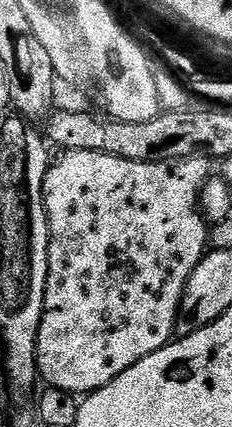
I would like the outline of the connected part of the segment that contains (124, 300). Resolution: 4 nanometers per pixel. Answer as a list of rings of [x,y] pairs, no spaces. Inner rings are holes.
[[[91,150],[66,151],[54,159],[45,175],[45,209],[49,223],[49,269],[45,287],[45,309],[37,335],[37,370],[42,381],[50,388],[67,390],[74,394],[98,392],[107,382],[119,378],[123,370],[135,366],[147,354],[155,354],[164,344],[174,339],[177,316],[181,313],[181,299],[193,271],[210,247],[209,230],[200,210],[201,191],[211,179],[210,161],[202,156],[190,160],[175,160],[168,164],[131,162],[127,158],[115,158],[111,154],[95,154]]]

